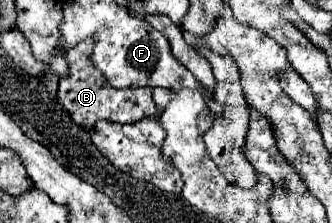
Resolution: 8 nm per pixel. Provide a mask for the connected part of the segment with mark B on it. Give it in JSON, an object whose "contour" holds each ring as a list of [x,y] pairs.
{"contour":[[[83,41],[65,53],[71,75],[67,79],[59,81],[57,101],[73,117],[73,121],[85,129],[91,129],[101,119],[125,125],[125,123],[135,123],[149,115],[155,115],[157,109],[151,101],[151,89],[149,87],[147,89],[113,89],[105,81],[105,77],[97,69],[93,69],[93,65],[89,63],[87,55],[89,55],[91,47],[93,47],[91,41]]]}

